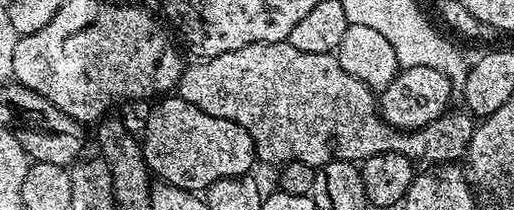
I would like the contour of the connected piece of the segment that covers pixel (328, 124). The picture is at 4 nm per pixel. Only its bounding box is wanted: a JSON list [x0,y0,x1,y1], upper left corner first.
[176,40,475,168]

